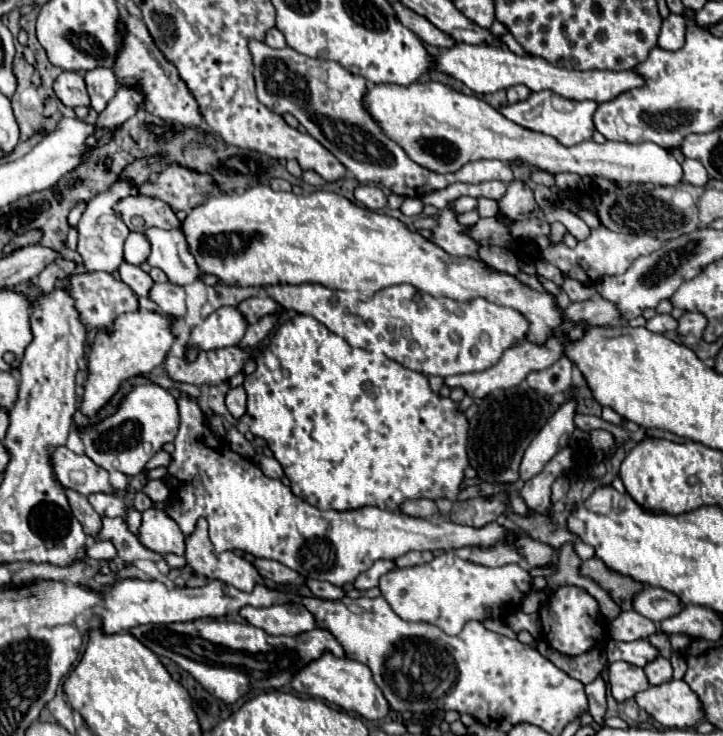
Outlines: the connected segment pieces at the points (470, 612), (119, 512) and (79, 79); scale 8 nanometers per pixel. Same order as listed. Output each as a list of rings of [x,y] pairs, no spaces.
[[[446,554],[422,566],[394,568],[380,578],[380,592],[400,618],[434,624],[446,634],[458,634],[470,620],[482,622],[486,618],[504,618],[518,612],[530,588],[532,578],[528,570],[518,564],[486,568],[458,556],[448,558]]]
[[[122,490],[122,494],[90,494],[88,502],[100,516],[124,516],[126,508],[132,504],[128,498],[128,492]]]
[[[62,72],[54,82],[54,92],[70,108],[90,106],[86,82],[80,72]]]

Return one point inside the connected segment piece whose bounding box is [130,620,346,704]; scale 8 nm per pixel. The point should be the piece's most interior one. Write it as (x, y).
(229, 659)

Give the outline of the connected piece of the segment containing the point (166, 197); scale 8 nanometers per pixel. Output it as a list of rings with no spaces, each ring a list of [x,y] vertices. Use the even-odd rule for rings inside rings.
[[[170,164],[166,166],[154,182],[146,182],[140,186],[140,192],[146,196],[156,196],[170,204],[176,210],[192,210],[194,206],[204,202],[206,194],[216,192],[210,176],[198,174],[194,170]]]

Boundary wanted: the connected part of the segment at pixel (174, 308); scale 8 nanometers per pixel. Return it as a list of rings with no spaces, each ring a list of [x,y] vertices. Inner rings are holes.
[[[164,282],[164,284],[154,284],[150,288],[150,294],[148,298],[152,302],[158,304],[158,308],[166,314],[172,314],[172,316],[184,316],[186,314],[186,304],[184,304],[184,290],[182,286],[176,286],[176,284],[170,284],[170,282]]]

